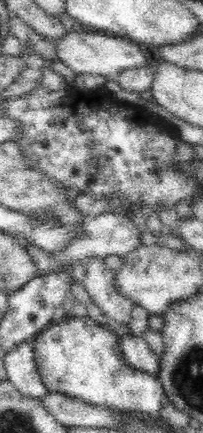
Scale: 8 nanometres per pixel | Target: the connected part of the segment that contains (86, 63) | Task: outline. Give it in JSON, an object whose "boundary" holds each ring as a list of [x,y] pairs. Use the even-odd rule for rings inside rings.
{"boundary":[[[78,27],[75,31],[66,33],[66,36],[62,36],[62,40],[54,44],[59,61],[64,62],[76,75],[91,74],[113,79],[122,70],[149,65],[148,56],[140,50],[139,44],[115,38],[113,35],[102,34],[101,31],[89,31]]]}

